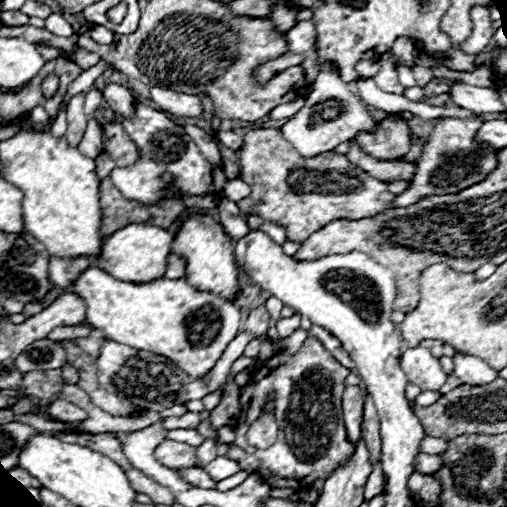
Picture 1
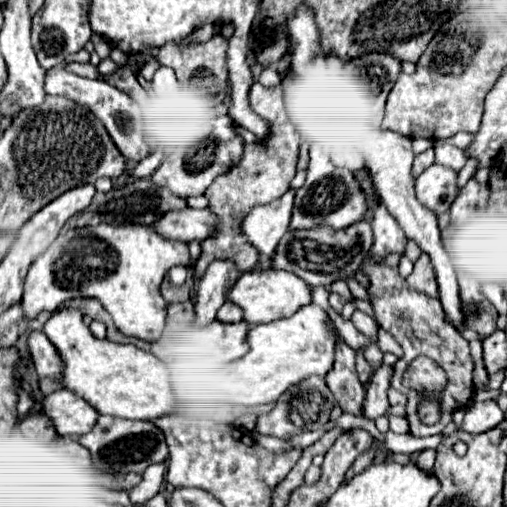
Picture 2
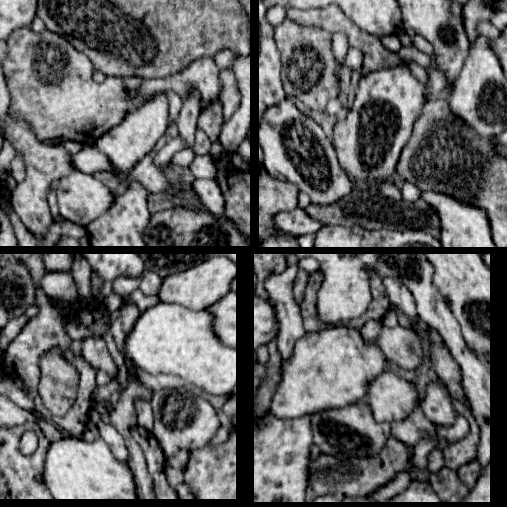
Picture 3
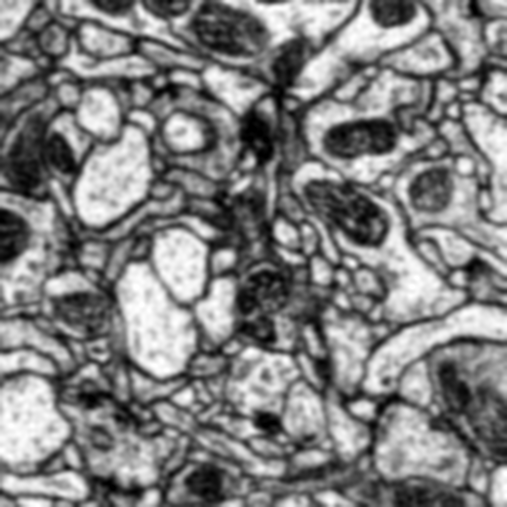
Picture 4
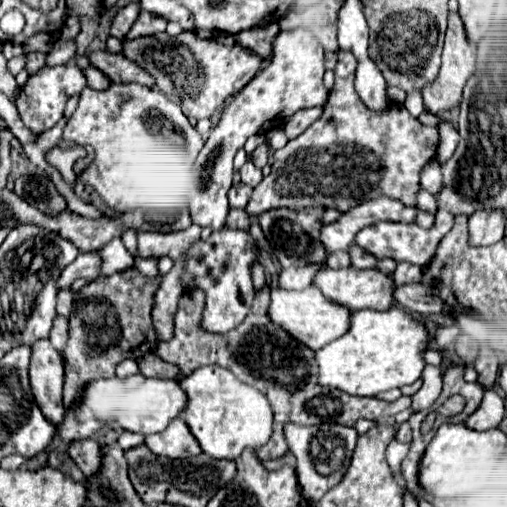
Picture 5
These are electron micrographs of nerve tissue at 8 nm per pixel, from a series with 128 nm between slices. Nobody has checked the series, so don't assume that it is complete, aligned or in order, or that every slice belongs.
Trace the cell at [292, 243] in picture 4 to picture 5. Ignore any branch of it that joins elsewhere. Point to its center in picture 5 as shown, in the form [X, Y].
[315, 167]

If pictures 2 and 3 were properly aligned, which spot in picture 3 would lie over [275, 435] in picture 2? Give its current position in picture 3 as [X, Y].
[209, 433]

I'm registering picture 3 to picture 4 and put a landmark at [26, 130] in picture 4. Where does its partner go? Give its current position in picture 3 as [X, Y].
[361, 469]

